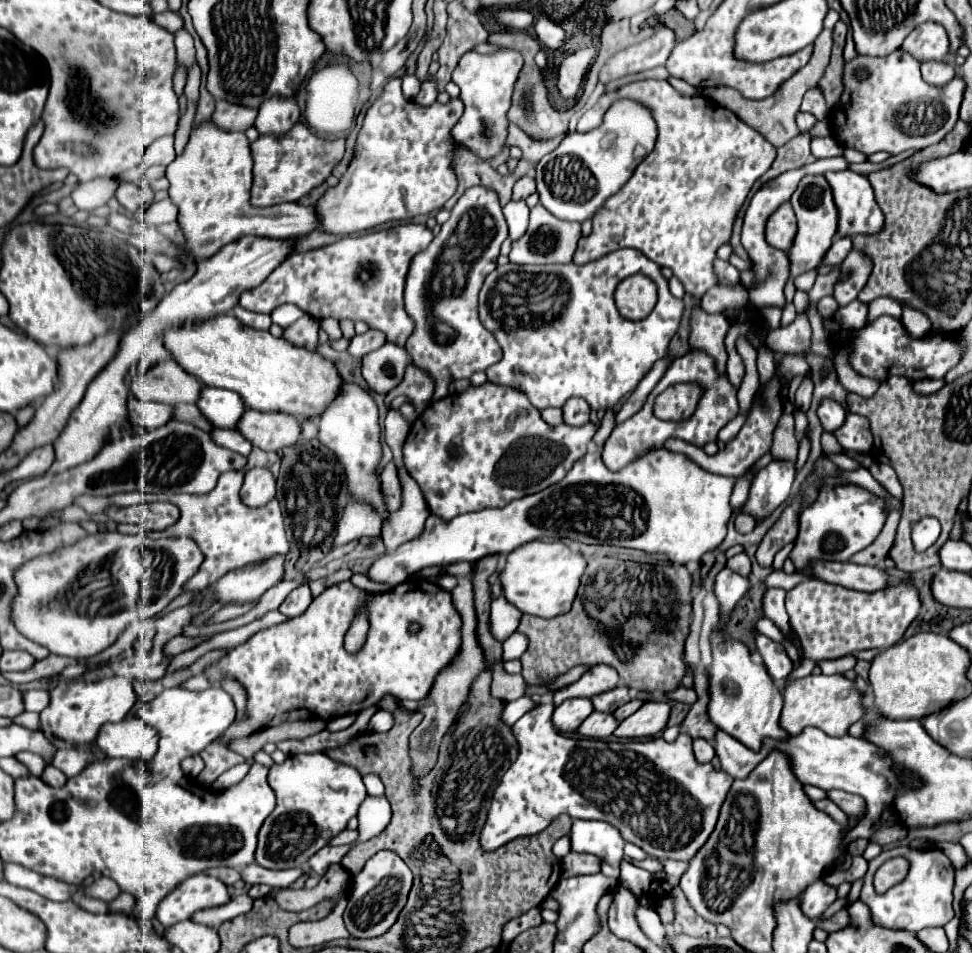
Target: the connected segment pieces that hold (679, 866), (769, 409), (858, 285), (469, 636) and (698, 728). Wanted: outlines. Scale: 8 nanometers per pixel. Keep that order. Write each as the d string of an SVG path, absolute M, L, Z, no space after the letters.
M660 860L665 873L667 874L668 883L673 889L680 889L678 882L680 876L687 869L687 862L676 861L676 860Z
M773 377L773 381L767 385L767 389L765 389L765 393L763 393L763 401L765 401L765 403L763 403L763 405L753 403L751 413L749 413L745 425L741 427L741 431L737 433L737 437L731 439L731 441L725 445L725 449L719 451L719 453L713 455L713 457L707 457L701 447L695 447L695 445L691 445L691 443L683 441L683 439L669 439L669 441L665 441L663 447L669 449L669 451L687 455L687 457L693 459L701 469L705 469L705 471L709 471L709 473L739 477L739 475L743 475L759 457L763 457L763 455L767 453L767 449L771 447L771 443L773 443L773 431L775 431L777 421L779 421L779 417L781 417L781 397L779 397L779 391L781 391L781 385L779 385L777 377Z
M851 249L851 253L845 257L841 265L841 279L835 285L833 297L839 303L839 307L849 305L857 299L859 291L865 287L869 275L871 275L871 257L867 253L861 253L859 249Z
M459 577L459 585L451 591L451 599L453 599L453 607L457 609L457 613L463 619L459 655L455 657L455 661L451 661L451 665L447 665L443 671L439 671L439 675L435 677L435 683L433 683L433 687L425 699L401 701L401 705L405 709L415 709L415 711L421 711L425 715L423 723L413 731L411 743L409 743L411 745L411 759L415 761L415 769L419 769L419 773L423 773L423 769L429 769L431 765L435 765L437 755L439 755L439 741L443 739L447 729L453 725L461 705L467 701L467 689L469 689L471 681L475 679L475 673L479 673L479 671L483 671L483 667L487 667L483 653L479 653L479 645L475 645L473 587L471 587L471 581L467 577Z
M699 671L695 673L693 689L697 693L697 701L691 705L687 717L681 723L681 729L685 729L685 733L691 739L707 739L711 743L711 737L715 735L717 727L709 721L709 715L707 715L709 697L707 697L707 675L705 673L699 673Z

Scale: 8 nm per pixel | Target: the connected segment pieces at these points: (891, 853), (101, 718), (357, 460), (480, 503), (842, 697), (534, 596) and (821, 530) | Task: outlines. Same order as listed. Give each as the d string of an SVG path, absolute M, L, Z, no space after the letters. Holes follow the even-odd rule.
M913 847L887 849L887 851L881 851L879 857L869 861L869 869L863 877L863 889L861 889L859 901L863 901L869 907L871 921L879 927L897 929L897 931L901 929L901 931L909 931L909 933L919 933L925 927L943 927L955 915L953 905L951 905L953 903L953 875L955 875L955 869L953 869L951 861L937 847L929 847L923 851L913 849ZM897 855L909 859L909 863L911 863L909 873L899 885L891 887L883 895L877 895L873 889L873 873L879 869L881 863L885 863L887 859L897 857Z
M109 677L95 683L75 681L67 685L59 685L51 691L51 703L39 713L41 731L67 741L71 745L87 745L93 743L101 725L105 723L119 723L135 705L137 695L133 683L125 677Z
M343 381L337 397L317 417L317 425L319 425L319 441L323 445L327 445L339 457L339 461L347 473L351 497L373 503L377 507L377 511L381 513L381 517L387 519L389 513L385 511L385 505L383 505L381 481L375 475L375 469L381 459L381 443L379 443L377 405L375 405L373 397L359 385Z
M483 383L479 387L469 387L463 393L453 393L439 401L433 401L413 421L403 445L403 455L405 467L421 487L429 511L449 521L475 509L507 505L507 501L537 493L539 489L547 489L549 485L559 483L571 465L583 457L583 453L587 453L587 445L595 431L597 425L593 423L587 423L583 427L569 427L563 423L551 427L539 417L539 409L535 409L517 389Z
M809 675L803 679L789 679L783 699L781 727L787 729L789 735L801 733L803 727L811 725L831 737L843 737L849 725L863 717L863 695L843 675Z
M529 541L527 545L511 551L505 559L505 565L499 573L503 597L521 613L537 617L557 617L559 613L567 613L567 609L571 609L571 601L575 599L575 593L579 589L579 577L583 575L585 565L585 557L571 551L561 541Z
M839 485L821 489L817 501L801 513L799 535L793 551L789 553L791 561L797 569L803 569L813 559L849 561L855 553L869 547L881 533L887 519L887 507L889 503L883 497L859 485Z

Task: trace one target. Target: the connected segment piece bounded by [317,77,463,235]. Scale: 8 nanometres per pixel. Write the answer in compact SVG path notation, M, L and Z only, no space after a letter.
M393 77L385 85L383 95L369 107L365 115L355 145L355 157L345 177L339 181L337 187L329 189L317 203L319 217L323 217L323 231L333 235L349 235L387 221L407 221L419 215L429 215L435 209L441 209L457 189L457 179L451 169L451 149L455 147L455 143L451 141L449 135L451 125L459 121L461 113L463 113L461 99L451 99L447 105L433 103L429 107L419 107L417 103L407 101L401 93L401 79Z

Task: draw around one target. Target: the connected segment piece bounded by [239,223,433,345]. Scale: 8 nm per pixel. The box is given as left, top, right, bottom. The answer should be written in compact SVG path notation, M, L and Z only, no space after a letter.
M407 223L407 225L397 225L393 229L365 233L359 237L343 237L331 245L311 249L305 253L293 253L259 287L243 291L243 295L239 297L239 305L245 307L247 311L253 311L253 313L271 313L273 309L277 309L285 303L293 303L315 319L333 317L337 321L341 321L341 319L365 321L365 323L369 323L371 329L383 331L387 335L387 341L397 343L397 345L405 345L407 337L413 333L413 321L403 307L405 277L407 277L411 259L419 251L423 251L431 239L433 239L433 233L425 225Z

